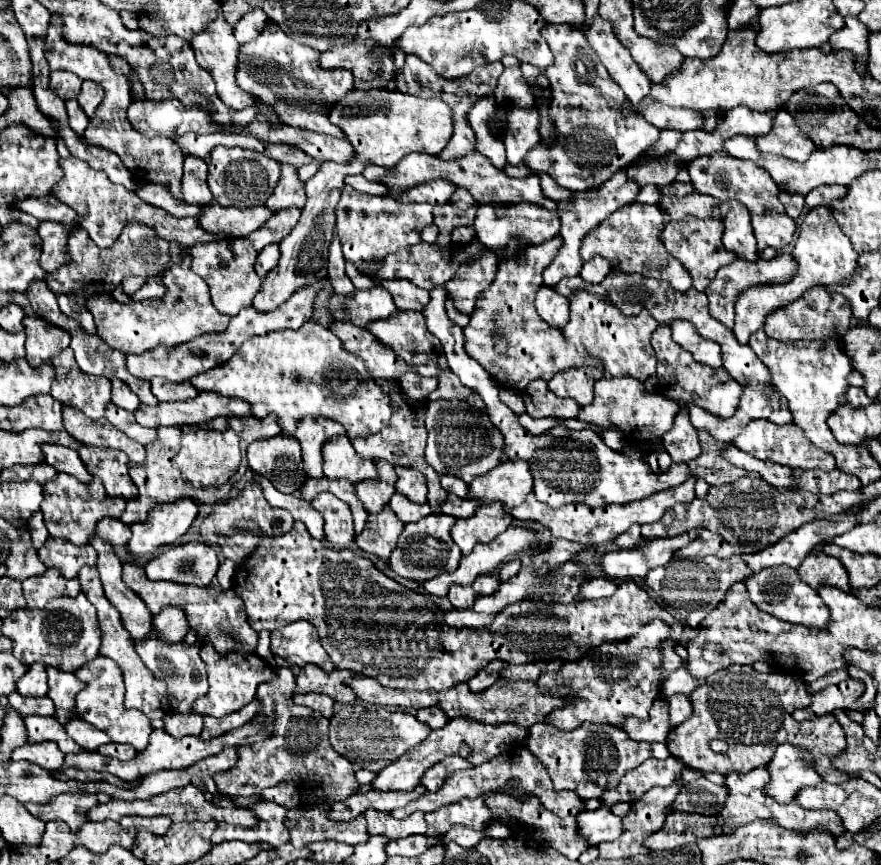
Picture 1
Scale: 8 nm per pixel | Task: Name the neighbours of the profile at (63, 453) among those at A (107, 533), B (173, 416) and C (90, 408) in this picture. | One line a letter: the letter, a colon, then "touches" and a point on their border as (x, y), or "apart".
A: apart
B: apart
C: apart

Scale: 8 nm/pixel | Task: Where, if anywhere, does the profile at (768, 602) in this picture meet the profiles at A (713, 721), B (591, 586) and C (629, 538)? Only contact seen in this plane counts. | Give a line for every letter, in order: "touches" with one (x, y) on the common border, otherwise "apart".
A: apart
B: apart
C: apart

